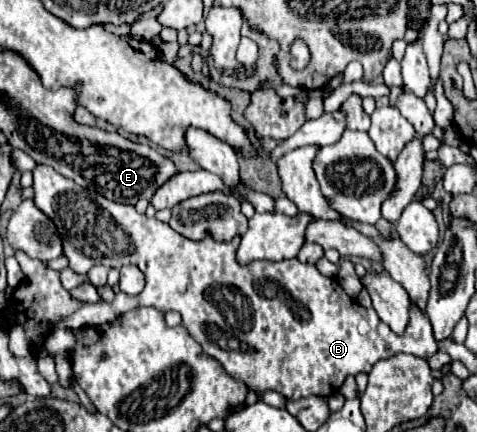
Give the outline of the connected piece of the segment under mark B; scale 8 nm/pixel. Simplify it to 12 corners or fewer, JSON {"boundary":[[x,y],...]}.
{"boundary":[[105,196],[147,278],[57,328],[177,310],[233,378],[329,396],[437,352],[299,260],[235,262]]}

